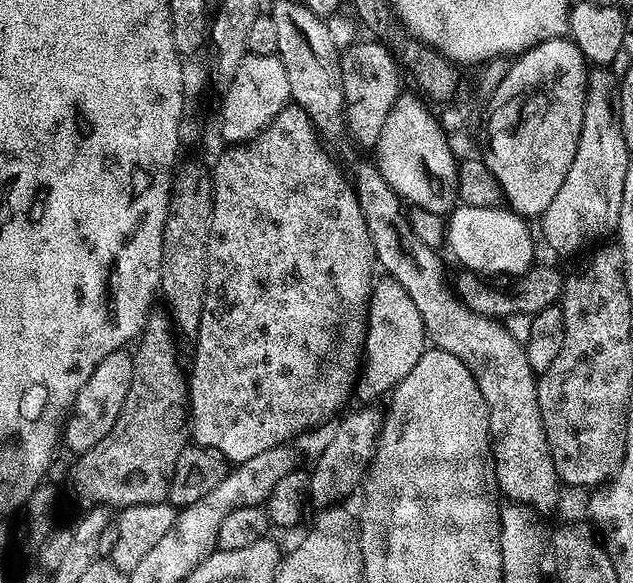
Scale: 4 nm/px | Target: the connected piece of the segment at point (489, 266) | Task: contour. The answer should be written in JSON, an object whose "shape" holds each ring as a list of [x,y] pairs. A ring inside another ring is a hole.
{"shape":[[[463,204],[455,207],[445,221],[444,244],[464,267],[471,268],[471,273],[486,278],[517,278],[535,263],[534,240],[525,224],[523,217],[515,215],[506,206],[481,208]]]}

